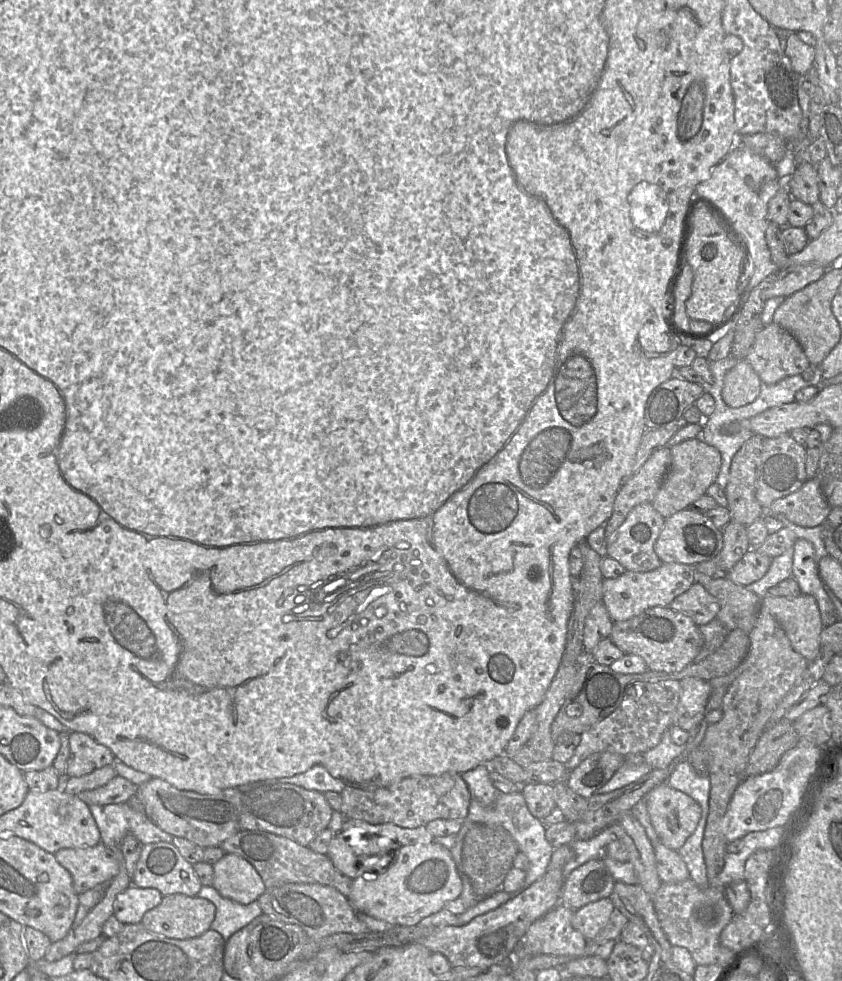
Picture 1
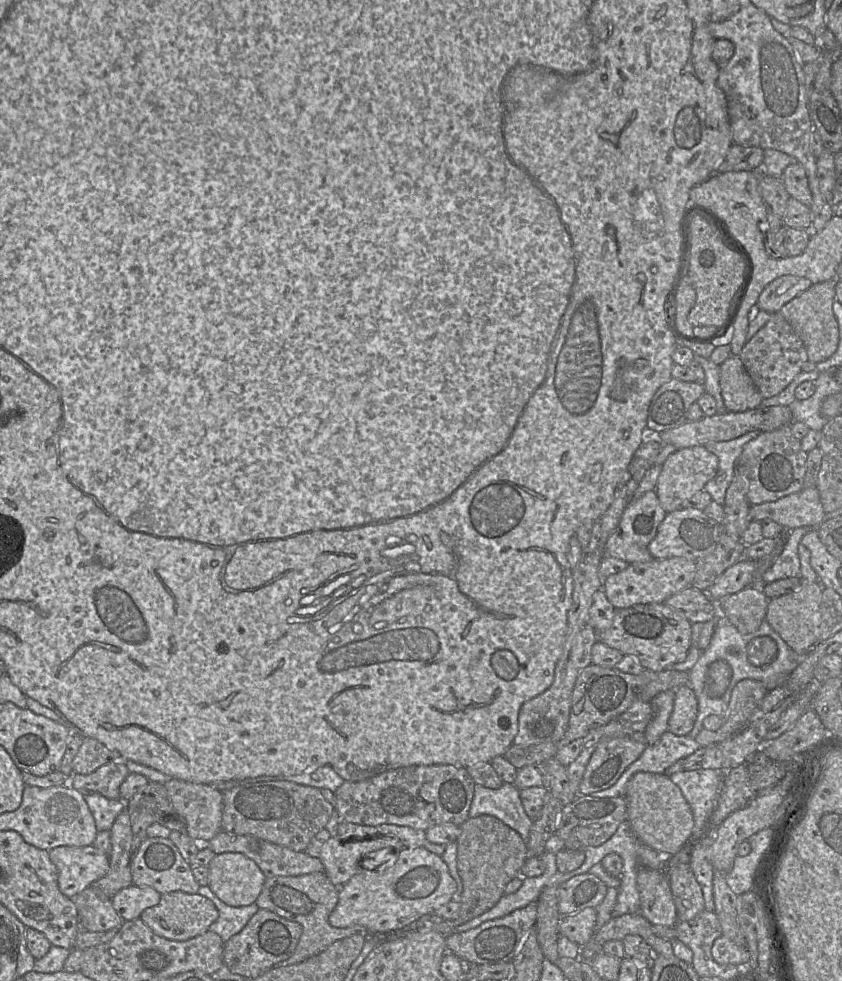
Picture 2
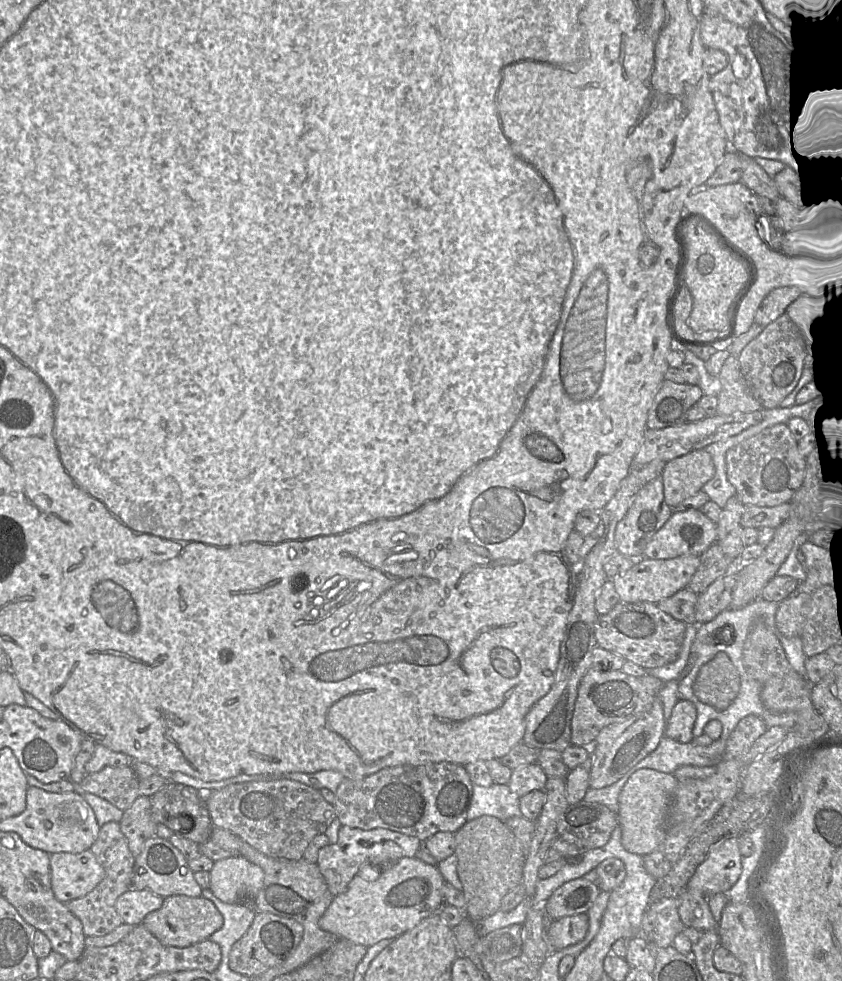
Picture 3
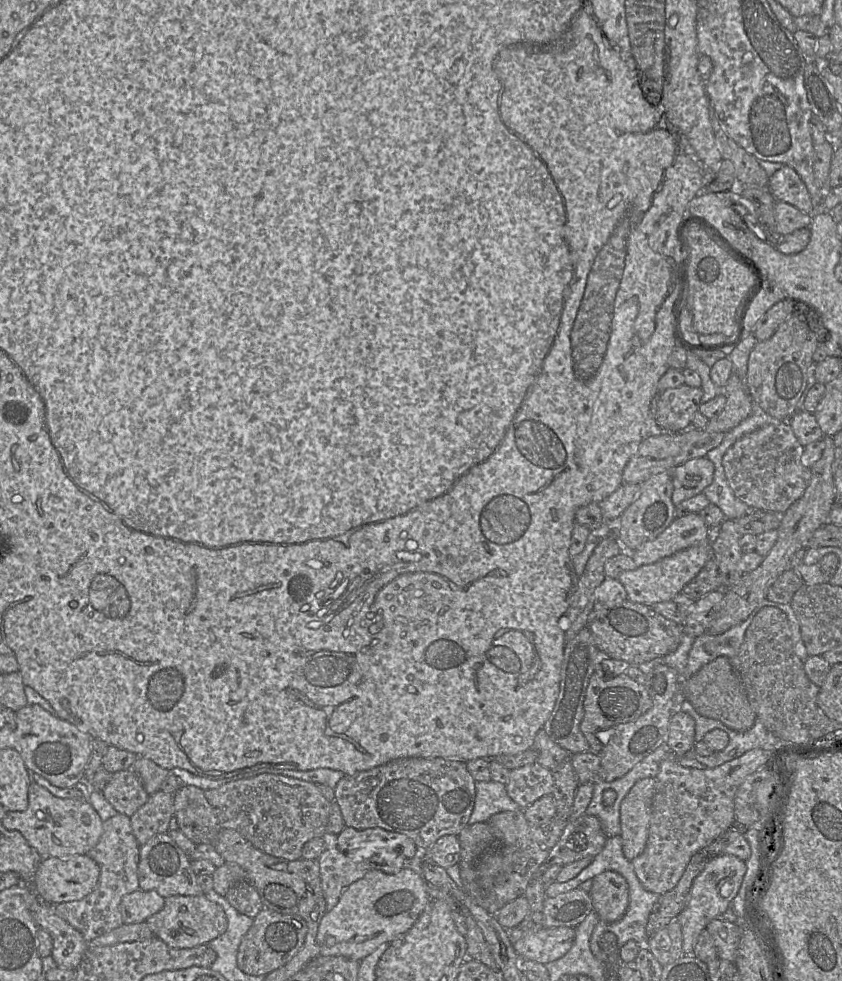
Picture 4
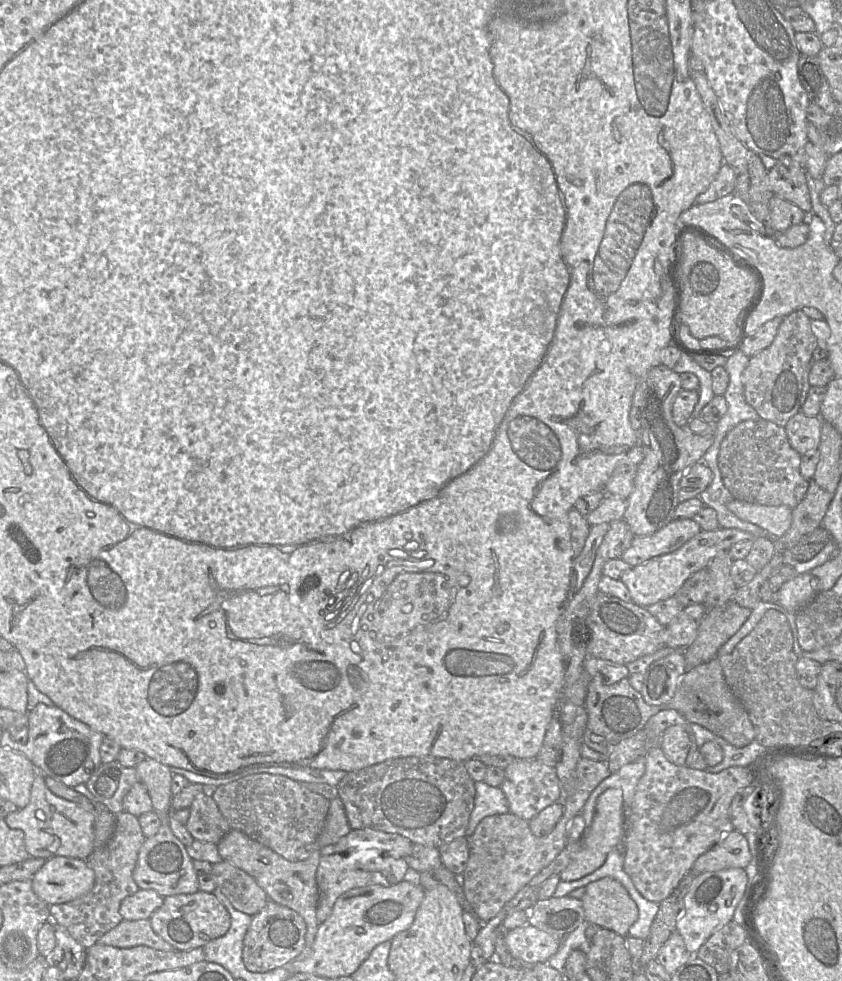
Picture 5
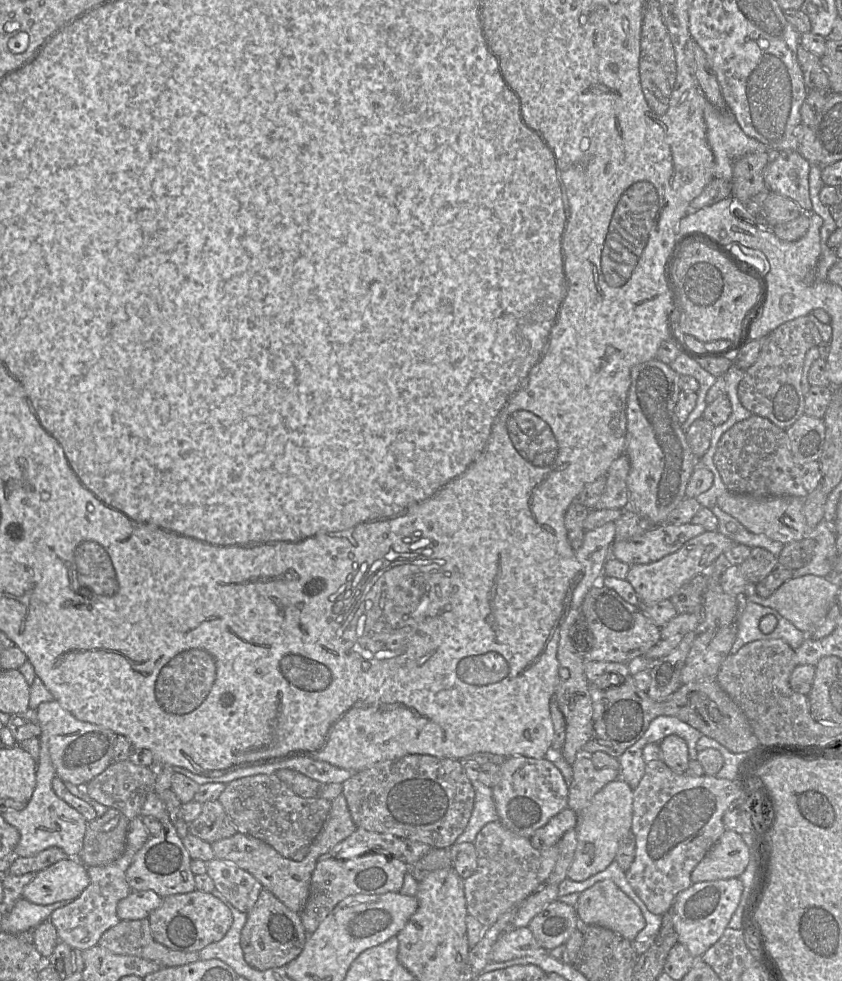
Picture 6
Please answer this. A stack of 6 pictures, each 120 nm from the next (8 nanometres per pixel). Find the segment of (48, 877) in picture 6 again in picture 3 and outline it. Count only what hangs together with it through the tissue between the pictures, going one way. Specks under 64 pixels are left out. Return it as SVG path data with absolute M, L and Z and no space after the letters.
M91 849L80 853L57 852L51 854L50 869L53 893L63 903L84 897L104 878L104 868Z

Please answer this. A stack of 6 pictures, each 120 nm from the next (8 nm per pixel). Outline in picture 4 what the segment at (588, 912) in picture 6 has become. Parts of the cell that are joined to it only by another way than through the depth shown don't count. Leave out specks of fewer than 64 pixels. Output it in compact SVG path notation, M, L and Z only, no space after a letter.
M604 871L593 879L589 892L593 910L600 920L613 923L622 919L629 905L629 889L626 879L615 871Z

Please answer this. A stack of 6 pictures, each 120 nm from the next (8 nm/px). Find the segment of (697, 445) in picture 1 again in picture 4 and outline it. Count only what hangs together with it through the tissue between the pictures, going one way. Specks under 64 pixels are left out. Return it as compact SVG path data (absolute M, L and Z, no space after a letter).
M707 457L694 458L676 467L672 472L672 502L675 506L690 499L712 484L714 464Z

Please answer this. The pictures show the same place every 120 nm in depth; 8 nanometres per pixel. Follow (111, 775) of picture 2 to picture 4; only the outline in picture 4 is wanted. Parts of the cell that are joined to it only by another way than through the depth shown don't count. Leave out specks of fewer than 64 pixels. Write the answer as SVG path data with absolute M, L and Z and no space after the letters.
M131 769L113 773L101 793L118 813L129 817L143 806L150 796L138 775Z

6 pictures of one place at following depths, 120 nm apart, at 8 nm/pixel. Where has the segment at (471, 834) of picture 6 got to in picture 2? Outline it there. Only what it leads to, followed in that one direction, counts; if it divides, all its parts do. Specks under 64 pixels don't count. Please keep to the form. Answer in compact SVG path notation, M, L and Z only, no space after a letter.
M503 783L498 789L475 784L469 817L483 814L494 816L514 829L528 847L533 820L526 814L520 799L520 790L514 784Z

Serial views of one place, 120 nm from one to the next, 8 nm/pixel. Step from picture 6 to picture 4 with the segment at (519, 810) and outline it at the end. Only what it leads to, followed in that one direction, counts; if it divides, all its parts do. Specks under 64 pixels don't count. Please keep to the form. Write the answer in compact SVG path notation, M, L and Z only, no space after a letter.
M538 763L528 764L511 770L505 787L508 796L525 809L539 798L552 794L553 773Z

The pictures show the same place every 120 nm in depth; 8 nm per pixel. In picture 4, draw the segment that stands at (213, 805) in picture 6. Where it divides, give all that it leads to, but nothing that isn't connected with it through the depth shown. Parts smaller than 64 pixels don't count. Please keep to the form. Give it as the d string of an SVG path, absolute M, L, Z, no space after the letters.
M181 785L173 795L173 815L178 829L196 845L214 844L221 827L204 790L194 785Z

